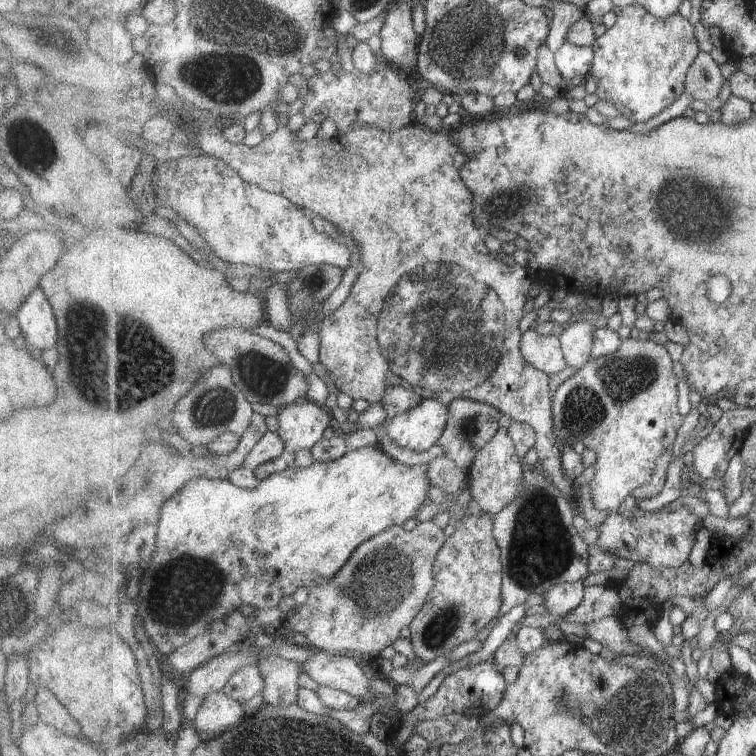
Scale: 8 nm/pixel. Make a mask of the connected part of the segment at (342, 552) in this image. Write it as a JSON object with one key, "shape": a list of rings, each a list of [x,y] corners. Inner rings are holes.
{"shape":[[[377,446],[365,447],[350,450],[334,461],[315,461],[305,468],[291,466],[267,477],[253,490],[237,486],[229,479],[205,477],[193,479],[168,498],[158,520],[158,547],[152,556],[151,568],[143,572],[141,582],[141,616],[148,632],[147,639],[157,646],[156,651],[161,656],[157,665],[163,715],[161,731],[175,736],[187,724],[181,710],[184,691],[167,677],[167,658],[192,638],[209,631],[211,622],[223,620],[233,610],[244,606],[270,609],[277,607],[283,596],[291,596],[301,586],[311,589],[327,585],[365,541],[389,527],[417,519],[421,508],[431,502],[427,472],[427,463],[402,464]],[[215,558],[221,576],[217,576],[213,584],[211,562],[215,564]]]}

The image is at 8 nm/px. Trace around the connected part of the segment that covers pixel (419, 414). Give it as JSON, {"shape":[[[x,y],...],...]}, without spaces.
{"shape":[[[423,399],[415,408],[387,422],[387,435],[401,448],[415,452],[438,444],[449,420],[449,407],[437,399]]]}

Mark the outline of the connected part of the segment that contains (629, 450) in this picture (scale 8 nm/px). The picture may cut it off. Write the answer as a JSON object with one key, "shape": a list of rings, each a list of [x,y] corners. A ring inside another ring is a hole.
{"shape":[[[628,338],[613,354],[591,360],[574,375],[565,379],[556,389],[553,397],[553,412],[556,435],[563,445],[573,446],[582,442],[587,449],[597,453],[594,464],[596,474],[590,484],[591,498],[599,510],[616,513],[631,492],[651,480],[659,456],[663,456],[669,446],[675,444],[677,432],[683,426],[683,416],[679,414],[679,394],[677,394],[677,374],[671,364],[671,354],[664,345],[651,340]]]}

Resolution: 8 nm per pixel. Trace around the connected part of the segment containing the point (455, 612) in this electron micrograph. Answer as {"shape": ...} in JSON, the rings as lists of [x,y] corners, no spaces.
{"shape":[[[487,513],[467,514],[466,517],[453,522],[455,532],[448,536],[448,541],[438,554],[434,570],[436,571],[436,586],[429,593],[424,608],[409,626],[411,643],[415,656],[421,658],[430,668],[433,661],[445,656],[459,644],[473,640],[481,628],[485,628],[495,616],[499,618],[504,606],[504,566],[502,550],[494,534],[494,520]]]}

